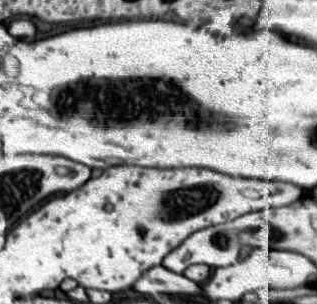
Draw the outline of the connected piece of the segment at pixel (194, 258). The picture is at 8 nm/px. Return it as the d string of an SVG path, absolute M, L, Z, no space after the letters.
M260 211L260 213L250 213L244 217L238 217L236 221L228 221L224 225L216 225L216 227L208 227L208 229L200 229L198 233L192 233L176 251L172 251L162 265L170 271L182 273L184 269L188 269L190 265L208 265L208 267L230 267L240 259L240 249L242 245L250 245L250 247L269 248L268 233L270 233L270 215L268 211Z

